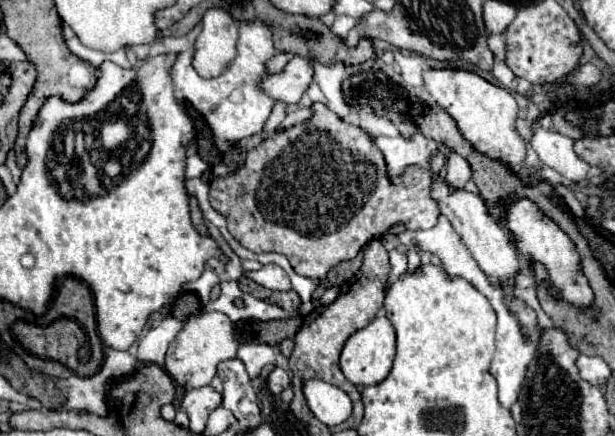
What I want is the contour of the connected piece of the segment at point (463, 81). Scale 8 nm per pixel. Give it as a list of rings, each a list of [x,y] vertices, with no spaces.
[[[430,69],[424,73],[424,87],[430,97],[442,105],[448,115],[456,121],[462,137],[482,155],[490,159],[502,161],[512,173],[520,177],[524,185],[532,185],[528,169],[526,169],[526,141],[516,131],[518,105],[512,93],[502,87],[488,83],[470,71],[454,71],[454,69]]]

